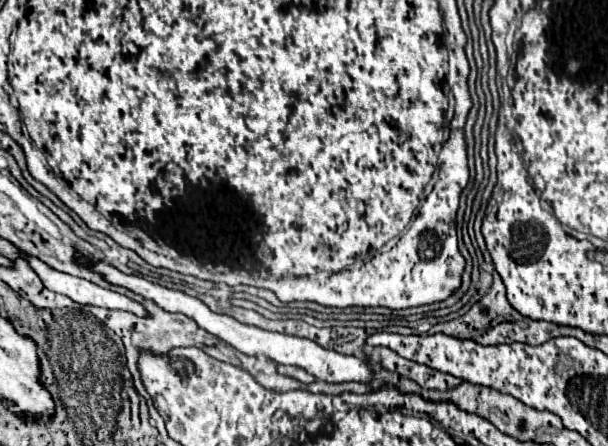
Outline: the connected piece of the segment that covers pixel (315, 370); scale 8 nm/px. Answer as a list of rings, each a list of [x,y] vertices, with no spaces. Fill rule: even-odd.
[[[76,250],[76,260],[78,264],[90,268],[92,272],[100,274],[106,282],[114,284],[114,286],[124,286],[128,290],[132,290],[134,294],[140,294],[144,296],[146,300],[152,300],[156,302],[160,308],[164,308],[166,312],[180,312],[180,314],[186,314],[188,318],[192,318],[200,328],[204,328],[206,332],[218,336],[220,340],[228,342],[230,346],[234,346],[238,352],[242,354],[248,354],[248,356],[266,356],[278,364],[284,364],[284,366],[298,366],[298,368],[304,368],[308,374],[312,374],[314,378],[318,380],[326,380],[326,382],[368,382],[372,378],[372,370],[368,368],[368,364],[362,360],[362,358],[356,358],[356,356],[344,356],[344,354],[338,354],[334,350],[324,350],[322,346],[318,346],[316,342],[312,340],[306,340],[306,338],[296,338],[296,336],[286,336],[286,334],[278,334],[278,332],[268,332],[268,330],[262,330],[262,328],[256,328],[256,326],[246,326],[246,324],[240,324],[236,322],[234,318],[230,316],[224,316],[224,314],[216,314],[212,312],[206,304],[202,304],[198,298],[194,296],[188,296],[180,290],[170,290],[166,286],[160,286],[156,282],[150,282],[142,276],[134,276],[134,274],[124,274],[120,270],[116,270],[114,266],[110,266],[108,262],[94,262],[90,256],[86,256],[84,252]]]

